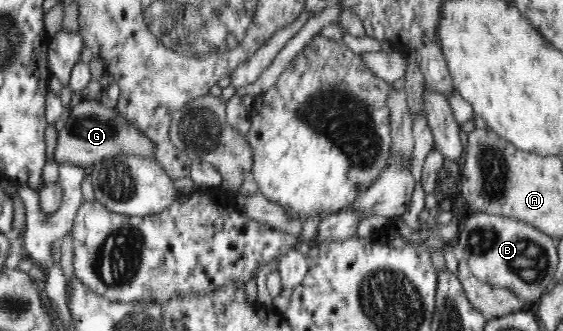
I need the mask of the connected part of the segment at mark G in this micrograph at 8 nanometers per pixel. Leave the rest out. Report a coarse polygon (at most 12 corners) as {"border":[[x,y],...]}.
{"border":[[77,98],[53,159],[85,169],[108,156],[154,157],[116,108]]}

